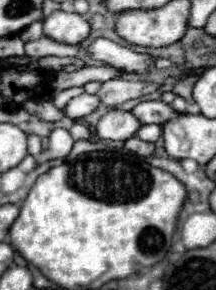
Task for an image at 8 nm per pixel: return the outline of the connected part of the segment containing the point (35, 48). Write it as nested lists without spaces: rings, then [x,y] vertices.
[[[41,37],[35,41],[25,43],[25,55],[41,59],[47,55],[57,55],[57,57],[77,57],[79,55],[79,45],[65,45],[59,41],[53,41],[49,37]]]

